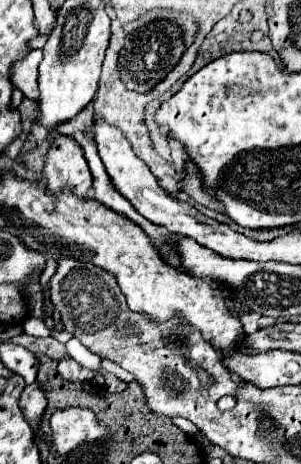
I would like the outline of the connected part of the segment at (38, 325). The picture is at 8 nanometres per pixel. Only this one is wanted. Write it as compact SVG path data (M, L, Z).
M30 316L30 318L28 318L28 322L24 322L24 324L22 324L22 330L24 330L26 334L30 334L30 336L40 336L40 338L52 336L52 330L44 324L44 320L34 318L34 316Z

